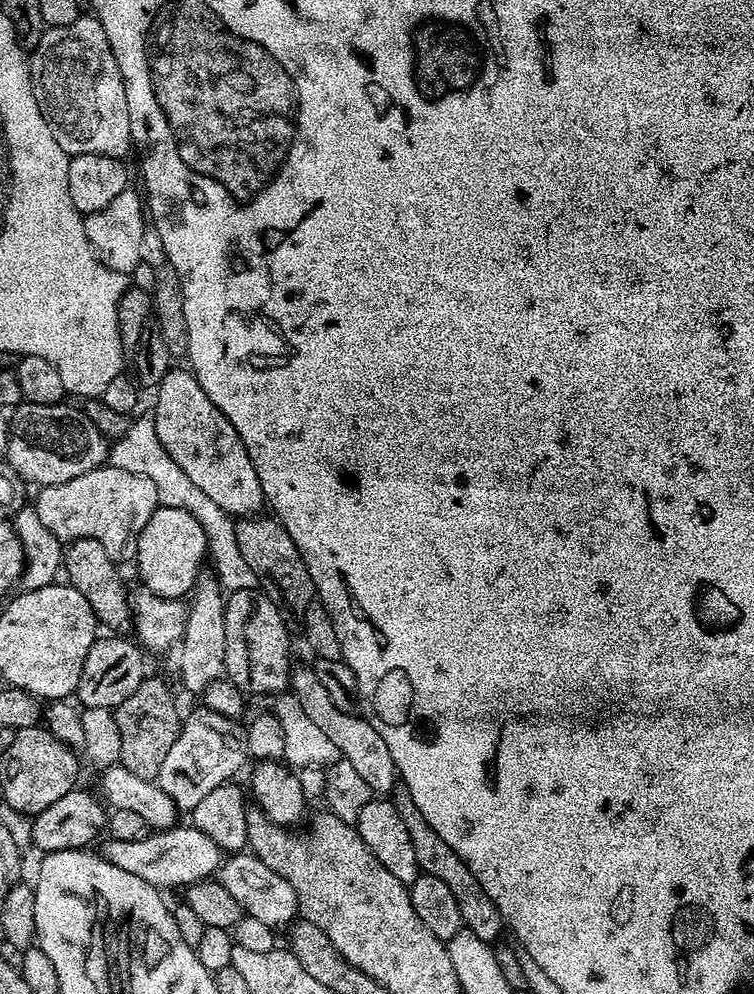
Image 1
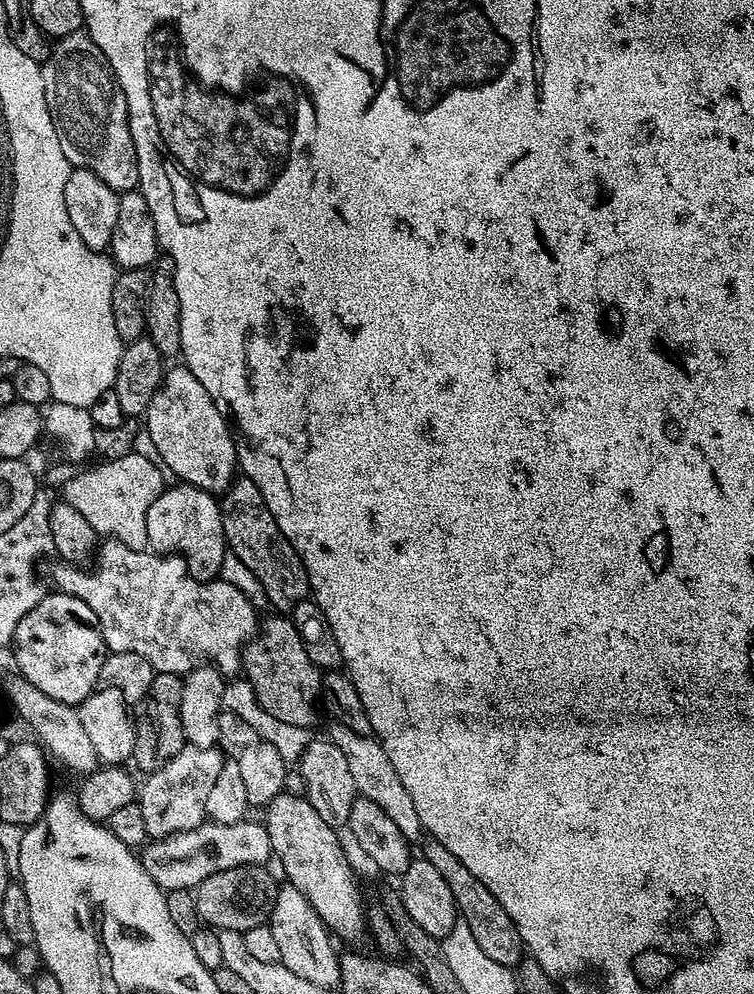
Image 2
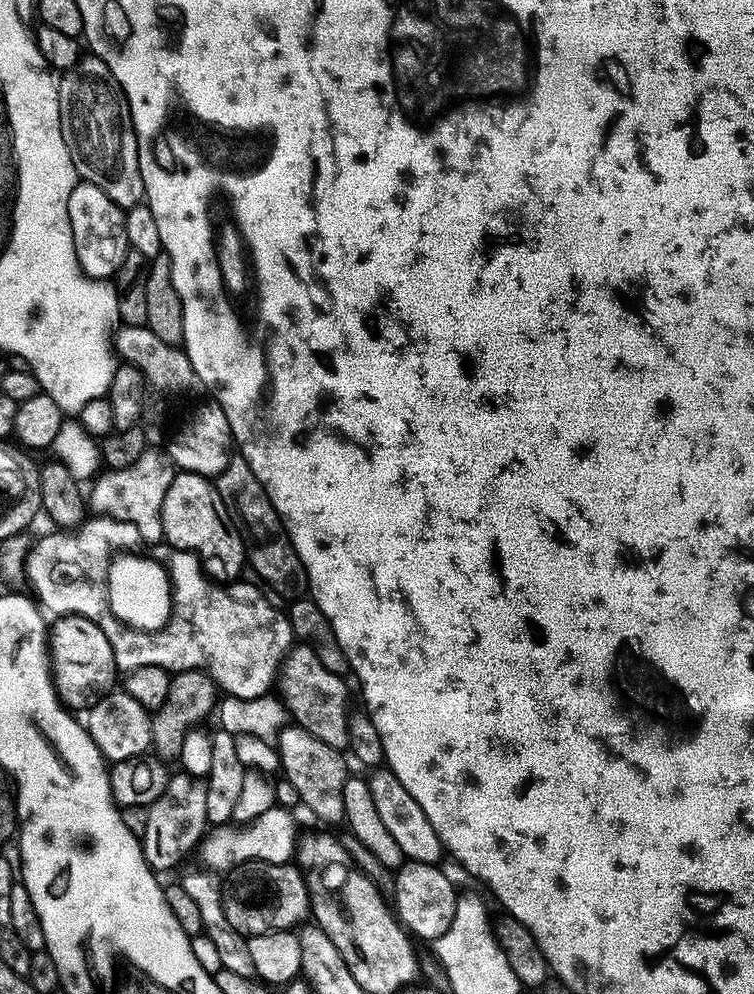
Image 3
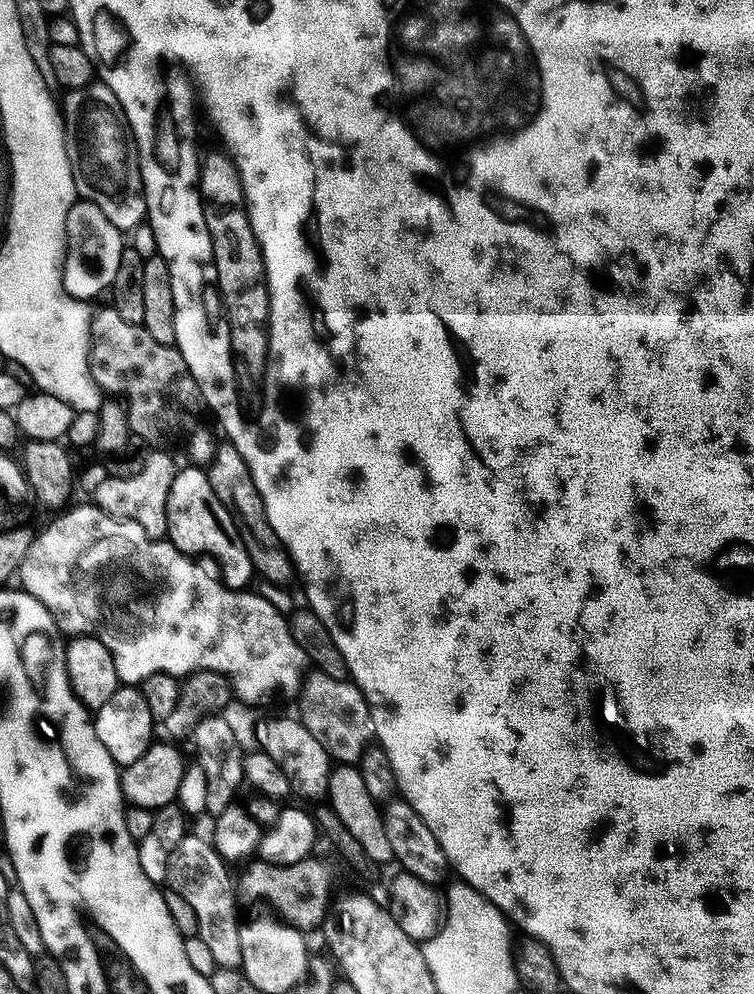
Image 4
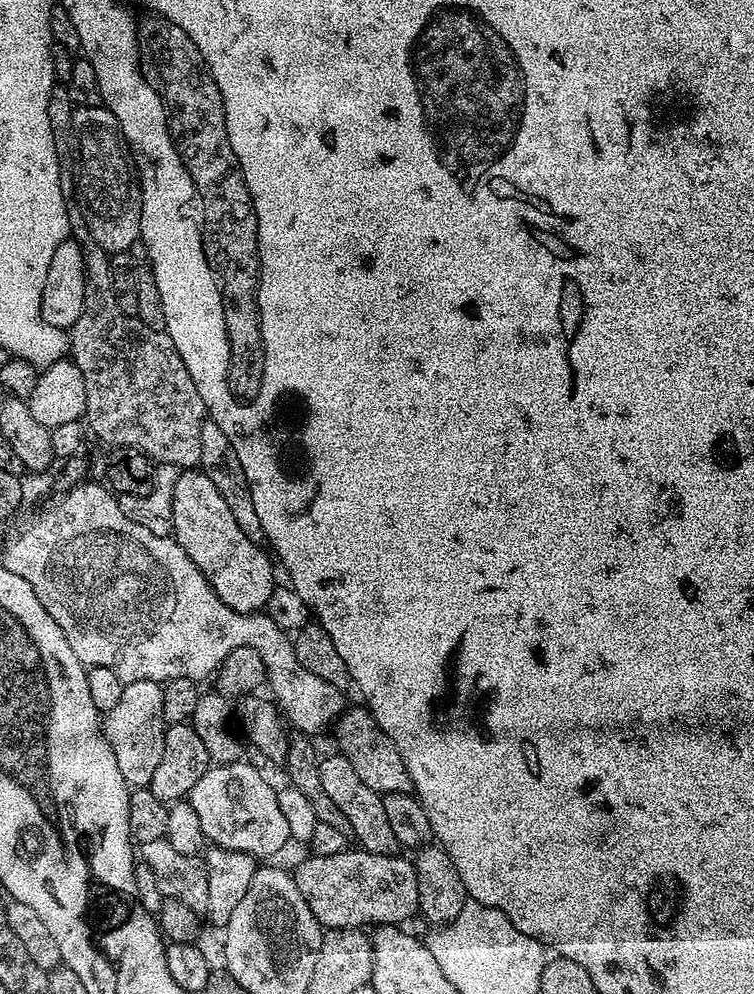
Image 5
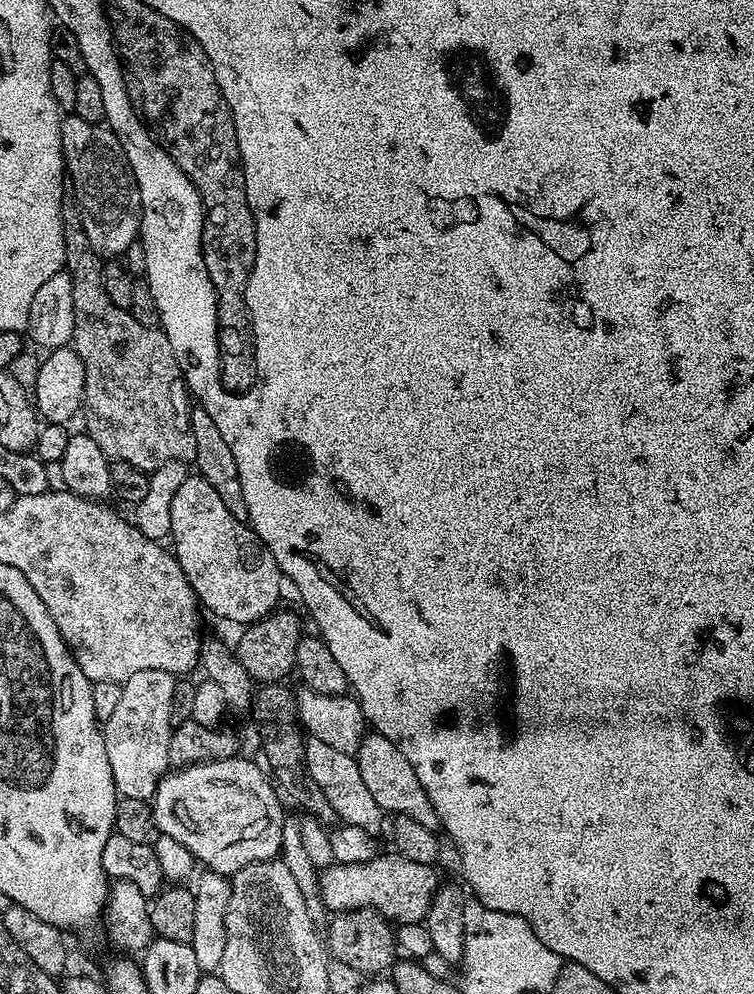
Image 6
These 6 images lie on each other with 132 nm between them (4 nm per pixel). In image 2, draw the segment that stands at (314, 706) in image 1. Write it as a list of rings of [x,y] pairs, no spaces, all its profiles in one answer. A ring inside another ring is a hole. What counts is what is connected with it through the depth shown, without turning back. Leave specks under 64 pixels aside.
[[[333,723],[331,727],[332,729],[326,732],[327,739],[331,740],[334,746],[338,746],[342,754],[346,754],[346,763],[350,766],[350,775],[354,777],[357,793],[370,798],[370,802],[375,802],[394,821],[394,826],[402,830],[402,834],[409,842],[416,842],[416,839],[419,841],[422,829],[418,810],[414,810],[414,798],[406,794],[406,786],[402,786],[402,778],[398,778],[394,766],[390,766],[390,758],[386,758],[386,750],[380,741],[372,736],[354,734],[354,730],[341,724]]]

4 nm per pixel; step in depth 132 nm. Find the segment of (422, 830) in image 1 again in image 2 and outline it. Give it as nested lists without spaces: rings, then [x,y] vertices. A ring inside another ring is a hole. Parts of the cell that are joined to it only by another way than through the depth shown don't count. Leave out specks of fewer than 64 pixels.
[[[431,838],[425,839],[423,844],[423,859],[428,860],[430,866],[434,866],[434,870],[438,870],[438,874],[442,874],[446,886],[450,886],[450,894],[454,894],[459,919],[466,926],[470,926],[470,934],[474,934],[479,948],[502,966],[512,968],[519,964],[526,949],[520,940],[514,922],[510,922],[510,914],[506,914],[506,910],[502,910],[502,906],[494,898],[494,894],[490,894],[490,890],[486,890],[486,886],[482,886],[482,882],[478,882],[478,878],[474,878],[474,874],[470,874],[470,870],[466,870],[466,866],[462,866],[462,862],[458,862],[458,858],[454,858],[454,854],[450,854],[450,850],[446,850],[446,846],[442,846]]]

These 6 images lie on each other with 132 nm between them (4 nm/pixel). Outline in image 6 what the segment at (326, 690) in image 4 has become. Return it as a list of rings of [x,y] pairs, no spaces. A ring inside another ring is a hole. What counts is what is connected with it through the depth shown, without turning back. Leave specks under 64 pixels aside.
[[[375,730],[369,731],[360,741],[360,747],[354,755],[358,762],[358,770],[362,770],[362,778],[370,790],[370,795],[374,797],[374,802],[378,802],[381,813],[392,812],[391,814],[396,816],[414,818],[414,822],[426,828],[440,828],[440,819],[432,809],[432,803],[422,782],[418,782],[418,774],[414,774],[410,762],[397,750],[394,742],[390,742],[390,738]]]

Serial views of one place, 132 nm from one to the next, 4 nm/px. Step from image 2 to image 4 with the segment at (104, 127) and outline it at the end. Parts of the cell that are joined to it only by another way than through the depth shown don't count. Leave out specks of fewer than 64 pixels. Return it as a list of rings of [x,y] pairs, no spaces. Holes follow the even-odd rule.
[[[93,82],[85,88],[69,88],[63,95],[62,123],[68,161],[72,168],[82,168],[90,178],[90,184],[86,184],[79,195],[84,197],[90,188],[106,194],[106,190],[114,190],[122,180],[124,154],[134,154],[118,98],[114,98],[114,90],[103,82]]]

